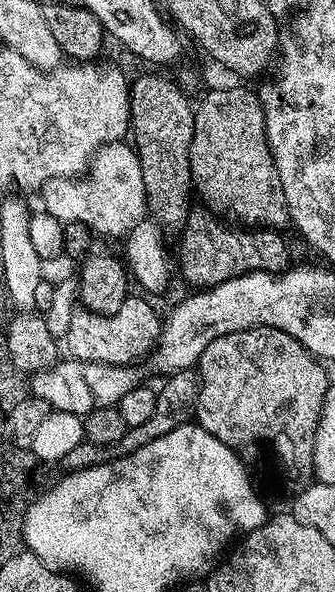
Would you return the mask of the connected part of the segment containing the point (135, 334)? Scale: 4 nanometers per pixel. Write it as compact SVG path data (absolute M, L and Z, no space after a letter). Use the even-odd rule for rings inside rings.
M127 296L124 303L110 315L89 313L87 309L75 308L72 323L68 323L68 331L64 338L64 349L76 361L99 361L105 365L133 366L133 361L141 357L151 356L157 346L158 337L162 334L160 313L153 309L145 296ZM66 344L66 345L65 345Z

